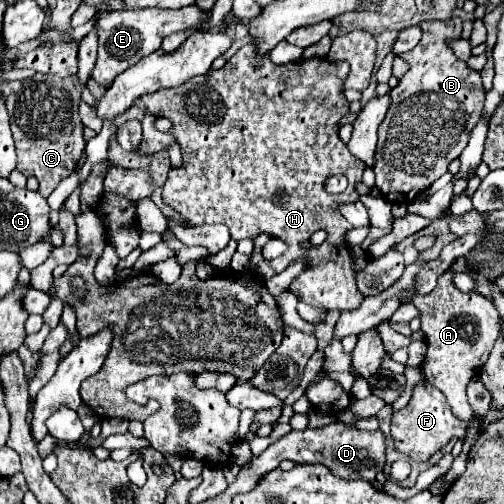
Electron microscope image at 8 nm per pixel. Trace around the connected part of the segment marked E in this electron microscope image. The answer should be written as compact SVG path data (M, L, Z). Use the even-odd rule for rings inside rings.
M187 6L179 10L161 10L161 8L141 8L141 10L117 10L117 12L101 12L97 28L99 28L99 54L97 64L91 72L91 78L109 88L111 80L127 70L131 64L141 60L143 56L159 50L161 40L173 32L191 32L201 30L209 24L209 12L197 6Z

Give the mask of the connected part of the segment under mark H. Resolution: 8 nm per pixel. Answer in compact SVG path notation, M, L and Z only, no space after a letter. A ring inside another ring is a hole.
M249 42L247 46L239 48L221 70L209 70L207 74L195 76L191 82L179 88L159 90L141 98L153 116L169 118L175 124L171 134L177 138L185 160L183 168L171 168L163 186L163 200L173 206L191 226L221 222L229 228L235 240L257 238L263 232L285 240L289 248L279 256L279 260L275 260L275 272L285 270L295 258L307 256L311 260L311 268L295 278L289 286L299 300L311 306L325 306L329 310L359 308L363 294L357 290L353 262L343 240L345 232L351 230L351 224L339 214L341 204L359 200L355 184L361 182L361 174L365 170L365 164L347 150L347 144L343 144L337 134L339 120L349 114L349 102L343 94L349 64L329 62L325 56L275 64L271 62L269 54L257 58L259 54L255 46L255 42ZM335 174L343 174L349 180L347 190L337 196L327 194L325 190L327 178ZM317 230L327 232L325 244L305 252L299 244L309 240Z

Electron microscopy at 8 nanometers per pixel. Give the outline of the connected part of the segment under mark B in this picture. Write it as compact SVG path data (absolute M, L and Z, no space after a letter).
M461 18L429 20L419 24L423 36L419 44L399 58L405 60L409 70L397 88L403 88L401 102L393 100L385 120L379 126L379 142L375 152L377 188L389 202L407 204L427 190L437 178L447 172L451 160L459 158L469 142L469 134L479 122L485 90L481 74L461 62L449 42L461 38Z

